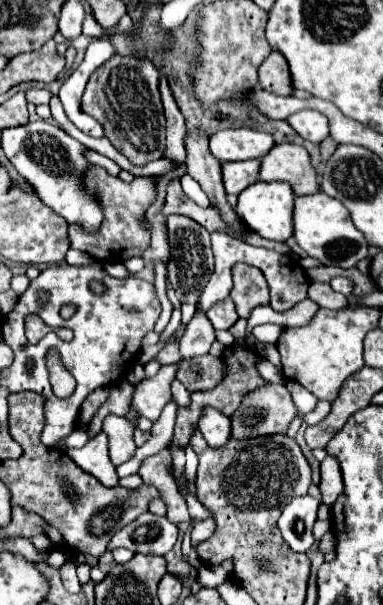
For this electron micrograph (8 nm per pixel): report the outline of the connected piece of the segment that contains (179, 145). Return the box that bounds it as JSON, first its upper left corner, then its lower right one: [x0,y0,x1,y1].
[159,78,185,164]

